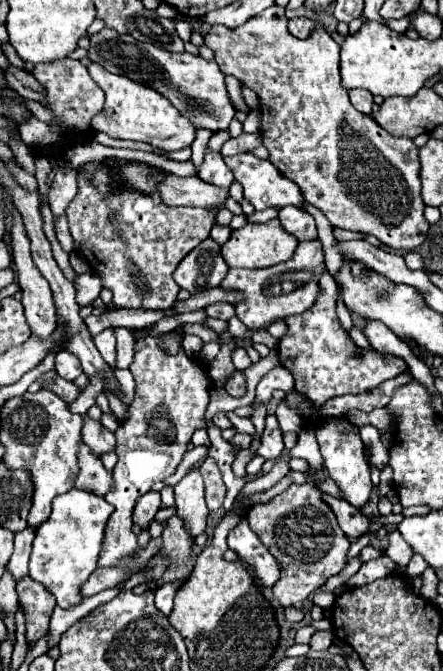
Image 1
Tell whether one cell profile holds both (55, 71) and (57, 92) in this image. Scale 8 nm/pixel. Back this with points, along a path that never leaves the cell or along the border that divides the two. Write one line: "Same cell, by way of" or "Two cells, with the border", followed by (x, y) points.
Same cell, by way of (54, 81)

